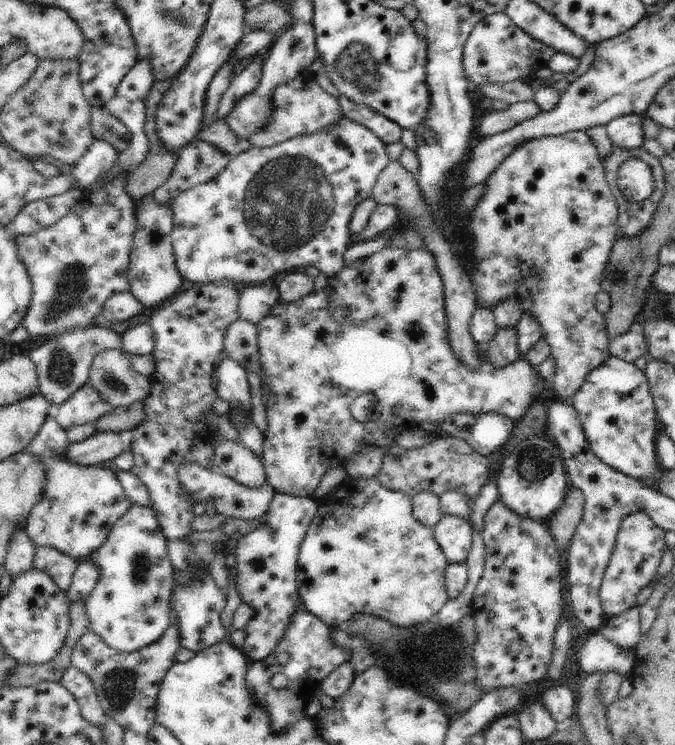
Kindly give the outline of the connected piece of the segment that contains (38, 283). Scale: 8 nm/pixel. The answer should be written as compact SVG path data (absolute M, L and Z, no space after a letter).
M128 173L113 178L99 191L85 193L76 206L56 224L33 235L16 235L14 238L19 259L25 264L32 281L33 293L21 326L32 336L53 337L62 335L74 327L87 327L101 321L105 303L111 296L129 291L129 256L133 247L133 236L137 229L136 204L126 192Z

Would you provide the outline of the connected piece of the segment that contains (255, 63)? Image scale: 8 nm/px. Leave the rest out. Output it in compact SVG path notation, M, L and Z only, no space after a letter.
M256 55L252 62L249 62L245 68L236 75L230 83L230 86L225 90L223 97L219 102L219 109L216 113L216 118L224 118L226 120L234 105L250 91L254 90L260 82L263 75L263 62L265 60Z

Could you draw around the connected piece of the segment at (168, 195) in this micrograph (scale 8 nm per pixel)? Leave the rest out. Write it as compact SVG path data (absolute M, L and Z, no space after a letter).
M200 139L189 142L178 155L168 180L152 194L161 207L172 207L183 192L216 178L233 157Z

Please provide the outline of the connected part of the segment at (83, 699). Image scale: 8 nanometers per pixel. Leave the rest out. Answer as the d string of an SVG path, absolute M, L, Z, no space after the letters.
M75 666L68 667L60 683L65 686L79 704L81 715L95 725L106 724L106 711L100 706L95 684Z

